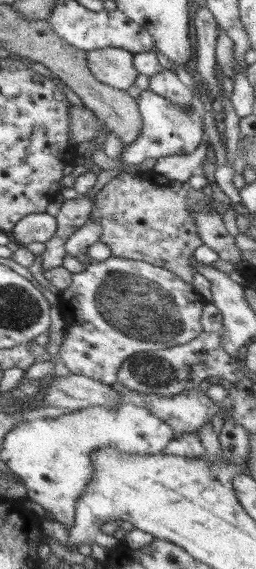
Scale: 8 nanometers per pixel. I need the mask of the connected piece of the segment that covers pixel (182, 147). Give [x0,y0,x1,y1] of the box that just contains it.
[119,89,204,166]

